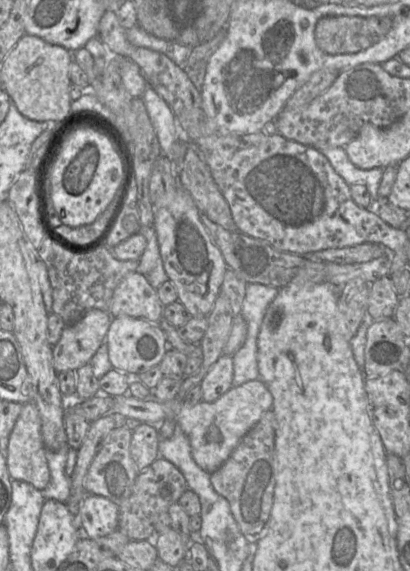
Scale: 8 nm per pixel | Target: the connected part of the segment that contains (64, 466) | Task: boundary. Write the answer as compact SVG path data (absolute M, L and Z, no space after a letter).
M75 449L46 450L50 481L46 488L40 490L45 500L53 499L67 503L70 496L69 477L73 473L76 456L77 450Z

